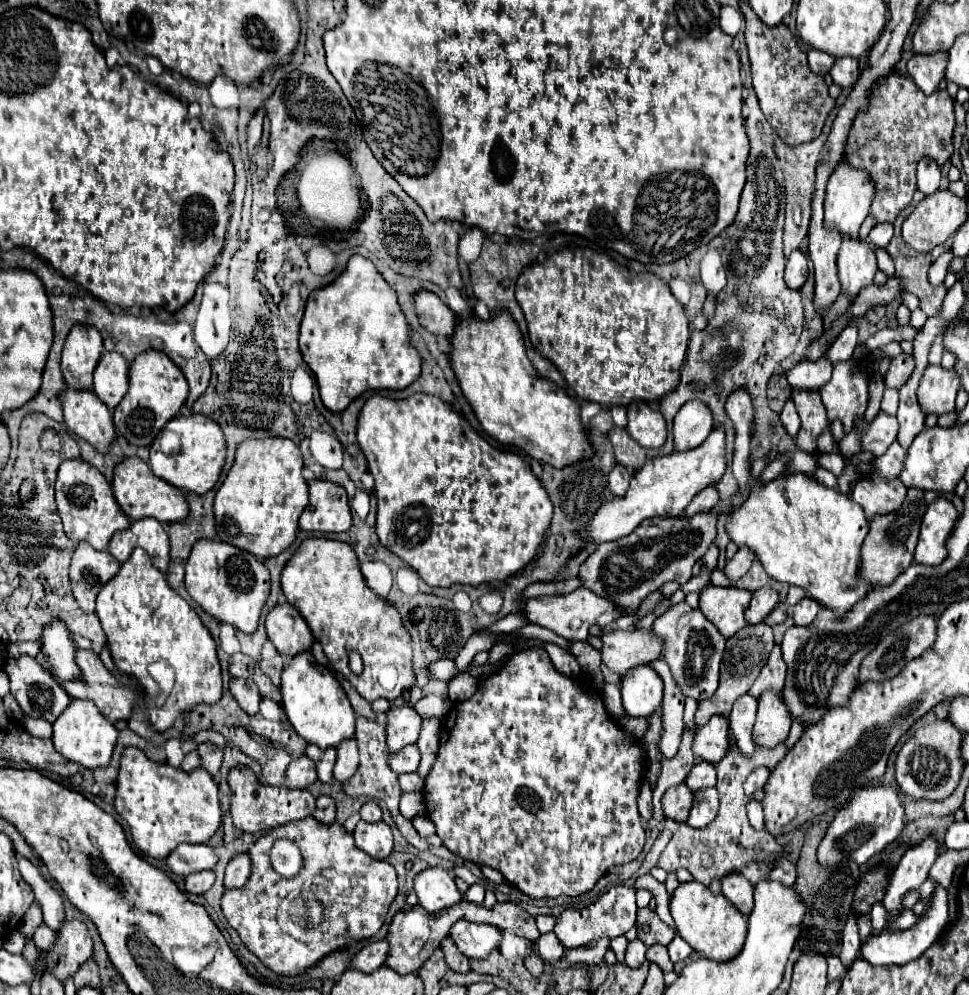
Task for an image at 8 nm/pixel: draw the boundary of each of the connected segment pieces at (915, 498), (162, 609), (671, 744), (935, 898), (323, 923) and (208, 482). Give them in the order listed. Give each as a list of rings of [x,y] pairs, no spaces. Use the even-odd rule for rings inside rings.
[[[911,489],[907,491],[907,497],[897,513],[871,519],[869,533],[861,545],[861,567],[859,567],[859,575],[871,585],[871,589],[891,585],[913,563],[923,513],[925,513],[923,491]]]
[[[135,547],[121,571],[101,589],[95,609],[107,635],[111,657],[121,673],[131,673],[145,691],[149,721],[157,731],[167,731],[185,711],[199,703],[217,703],[221,699],[221,667],[215,641],[203,627],[193,607],[169,587],[165,575],[153,567],[149,555]],[[153,661],[167,661],[175,669],[175,687],[167,697],[167,705],[155,705],[159,685],[147,667]]]
[[[661,659],[649,663],[651,669],[659,673],[659,677],[665,683],[665,699],[663,699],[663,737],[659,741],[659,749],[663,757],[673,757],[677,753],[677,747],[681,743],[683,733],[683,697],[673,685],[673,679],[669,677],[669,667],[663,665]]]
[[[937,883],[933,895],[927,901],[927,909],[925,913],[917,919],[917,923],[905,931],[891,931],[891,929],[881,929],[881,931],[873,931],[867,941],[861,947],[861,957],[871,961],[873,965],[903,965],[909,963],[913,959],[917,959],[929,945],[931,941],[937,941],[939,933],[949,925],[949,889],[945,889],[943,885]]]
[[[315,817],[289,821],[259,837],[249,855],[253,859],[249,881],[241,889],[227,889],[221,909],[247,949],[281,975],[297,975],[327,953],[373,937],[397,895],[395,869],[357,849],[353,835],[339,823],[323,825]],[[277,839],[295,841],[301,849],[303,865],[295,877],[287,879],[271,865],[271,847]]]
[[[177,415],[151,443],[149,465],[153,473],[167,483],[193,493],[207,493],[217,483],[225,463],[225,437],[221,427],[205,415]]]

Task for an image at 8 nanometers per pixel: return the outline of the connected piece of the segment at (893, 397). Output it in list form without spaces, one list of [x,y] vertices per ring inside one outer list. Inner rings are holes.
[[[885,389],[883,401],[881,401],[881,409],[885,413],[895,413],[897,411],[897,403],[899,403],[899,393],[895,389]]]

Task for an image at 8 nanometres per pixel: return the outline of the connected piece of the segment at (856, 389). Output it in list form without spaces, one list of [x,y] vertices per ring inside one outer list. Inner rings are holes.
[[[845,361],[833,365],[831,381],[819,389],[829,423],[833,419],[841,419],[845,433],[851,431],[855,417],[863,417],[867,409],[867,383],[867,367],[861,369],[857,377],[849,377],[849,365],[845,365]]]

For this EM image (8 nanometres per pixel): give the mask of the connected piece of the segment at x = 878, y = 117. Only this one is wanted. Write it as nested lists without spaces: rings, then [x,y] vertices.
[[[893,71],[875,83],[869,93],[867,109],[857,113],[851,125],[843,151],[843,161],[853,169],[869,173],[875,183],[869,211],[875,221],[895,221],[899,211],[909,205],[915,193],[915,165],[919,157],[929,155],[937,157],[941,163],[949,161],[953,153],[953,127],[953,97],[949,97],[947,91],[925,95],[911,77],[899,71]]]

